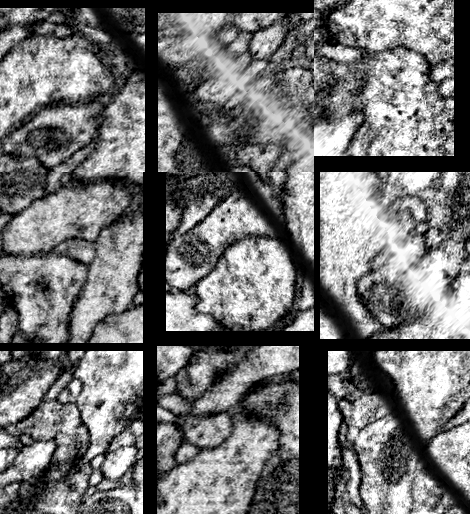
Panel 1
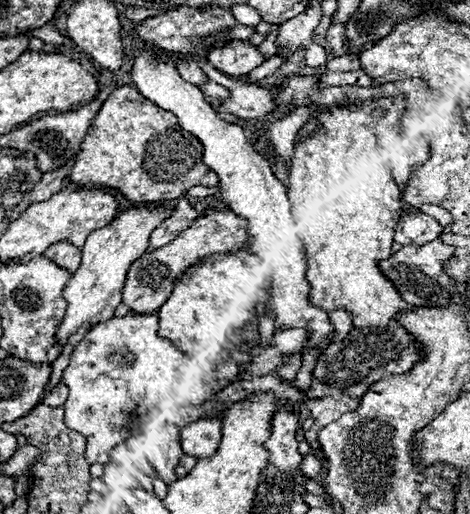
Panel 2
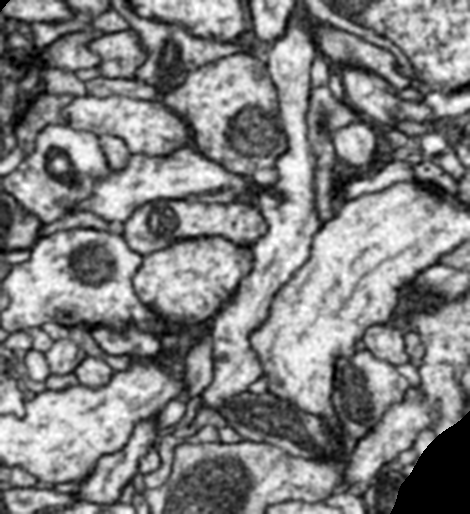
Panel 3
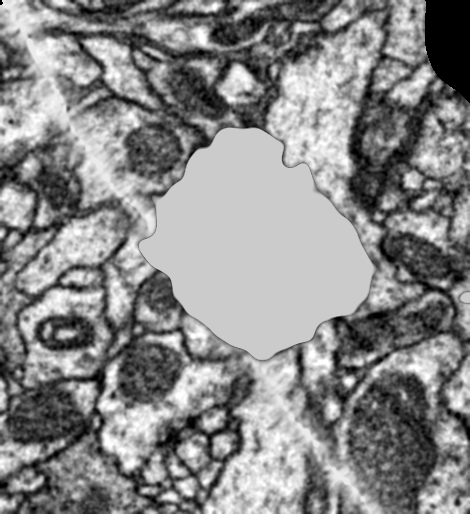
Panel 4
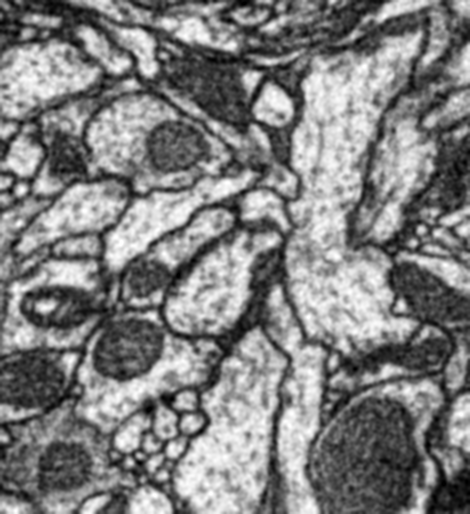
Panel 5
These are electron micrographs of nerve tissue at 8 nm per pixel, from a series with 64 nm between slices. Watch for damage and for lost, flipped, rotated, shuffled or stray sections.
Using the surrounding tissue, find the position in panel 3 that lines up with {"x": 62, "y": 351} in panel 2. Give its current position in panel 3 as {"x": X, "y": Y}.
{"x": 50, "y": 223}

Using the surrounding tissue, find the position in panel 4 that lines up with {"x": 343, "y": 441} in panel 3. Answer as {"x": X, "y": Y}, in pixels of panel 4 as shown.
{"x": 439, "y": 295}

